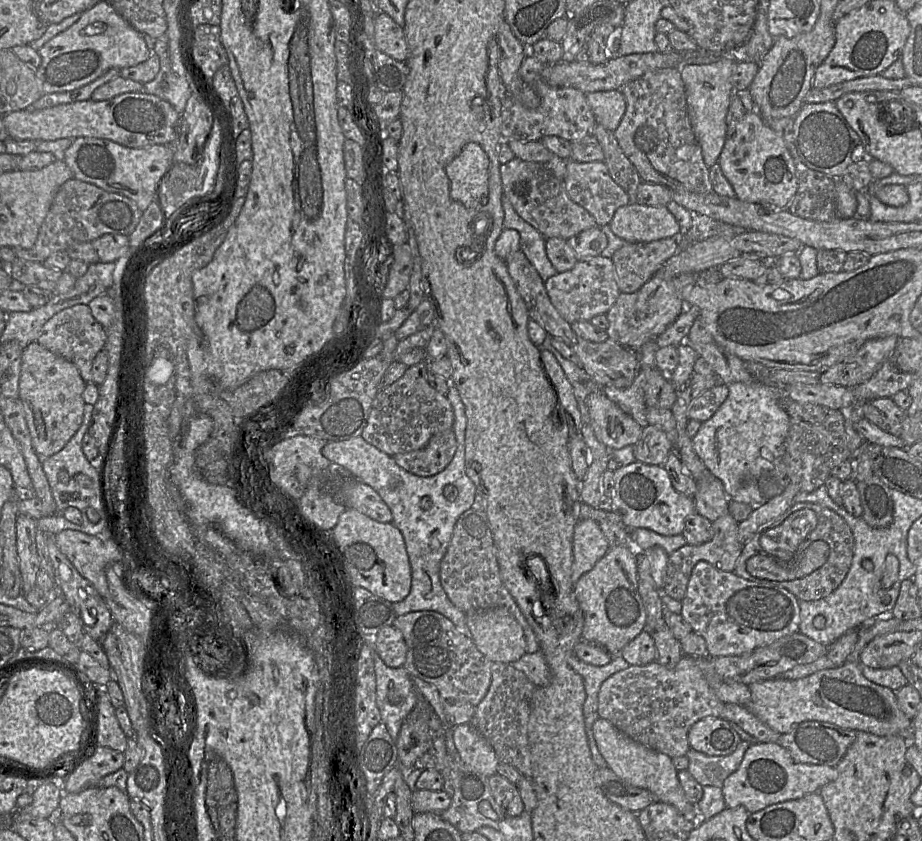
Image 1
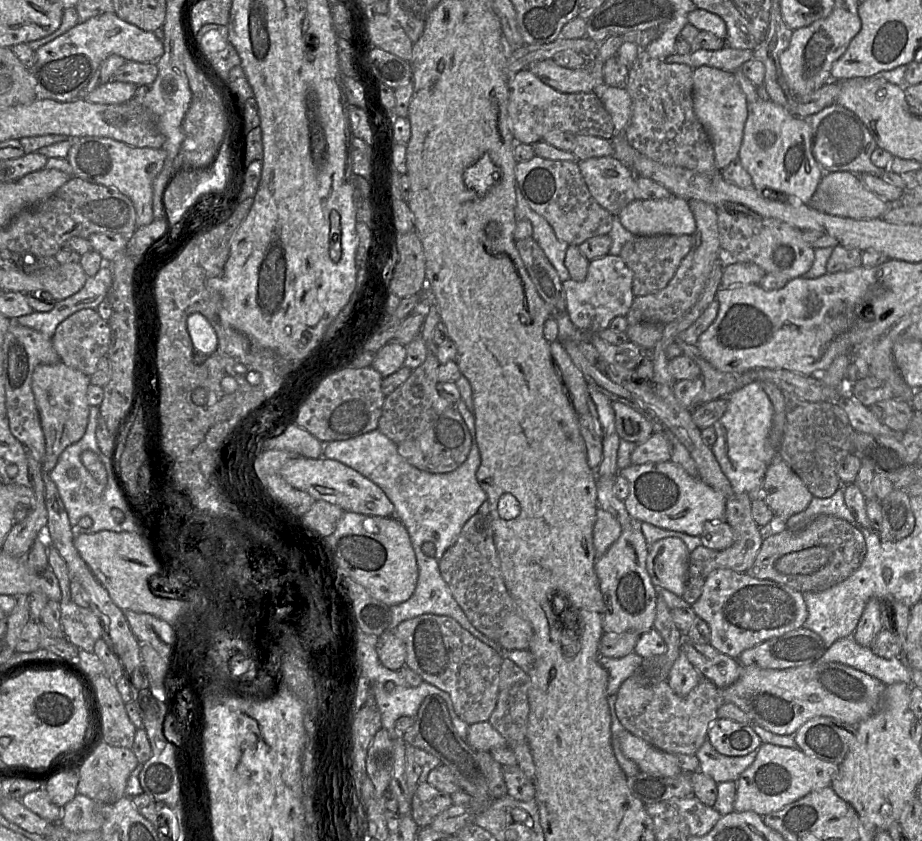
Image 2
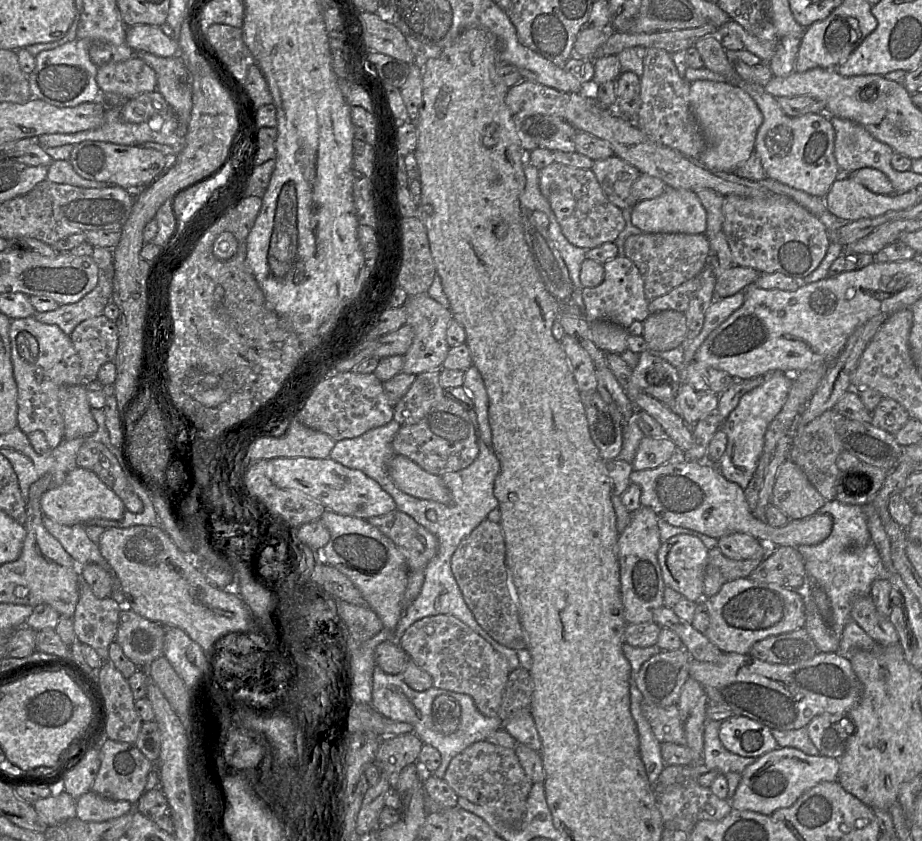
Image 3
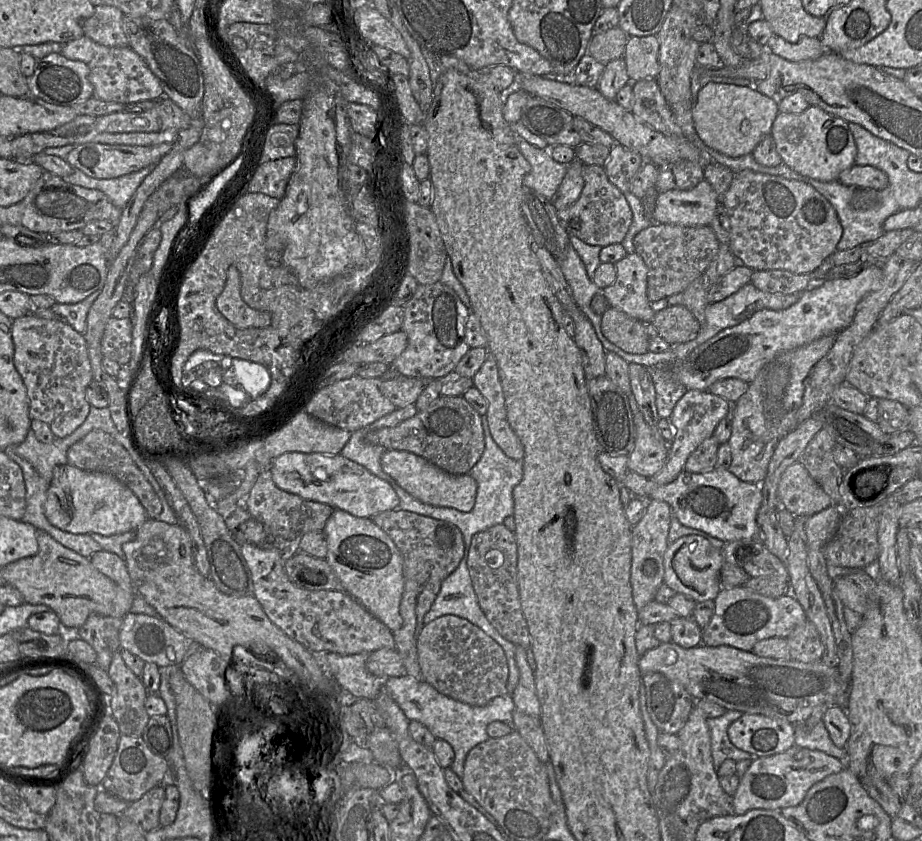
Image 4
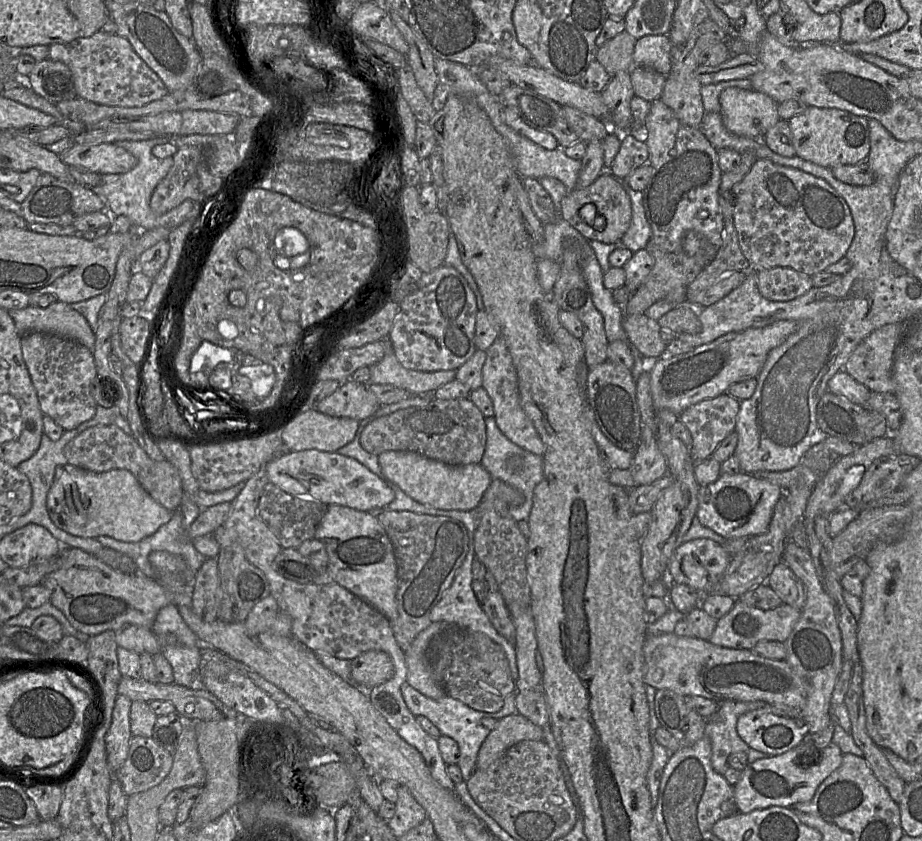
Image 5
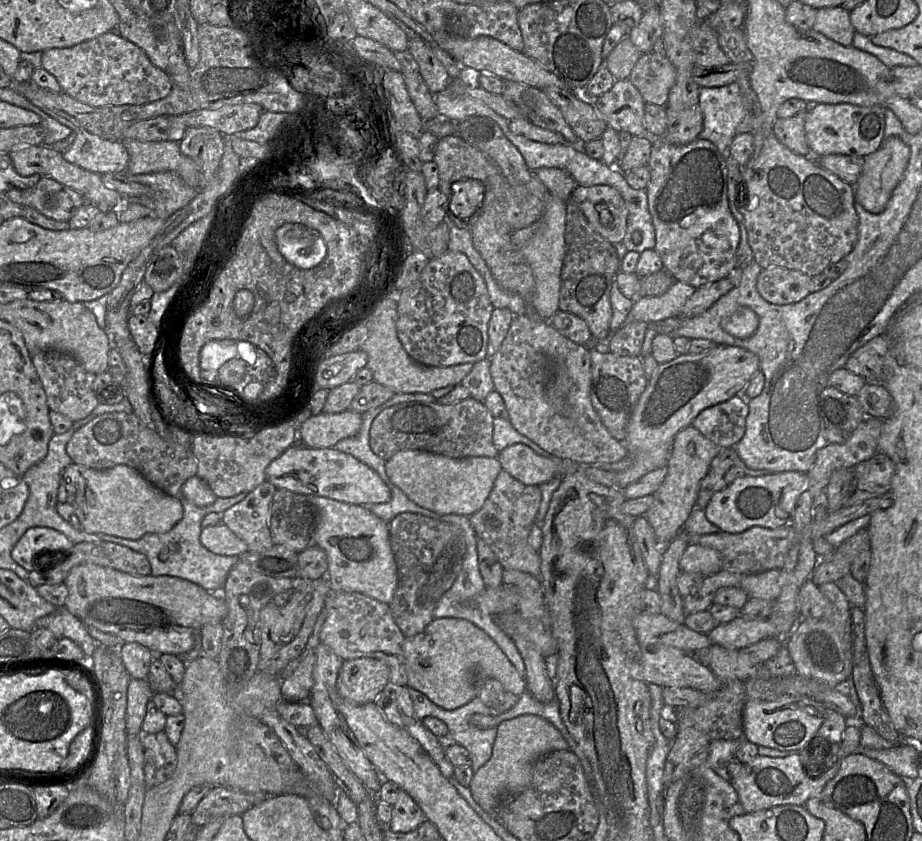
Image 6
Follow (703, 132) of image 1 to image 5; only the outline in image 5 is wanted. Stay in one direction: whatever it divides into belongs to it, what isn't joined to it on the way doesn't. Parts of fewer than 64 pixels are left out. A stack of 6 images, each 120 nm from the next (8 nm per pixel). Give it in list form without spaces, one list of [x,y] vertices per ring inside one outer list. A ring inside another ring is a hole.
[[[727,88],[719,97],[723,125],[738,136],[763,139],[778,121],[778,104],[768,95],[740,88]]]

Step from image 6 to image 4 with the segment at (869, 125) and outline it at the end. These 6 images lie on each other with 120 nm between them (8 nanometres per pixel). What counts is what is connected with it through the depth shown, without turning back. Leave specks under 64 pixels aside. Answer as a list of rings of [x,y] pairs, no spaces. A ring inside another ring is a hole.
[[[810,106],[800,114],[779,112],[770,136],[782,163],[800,175],[822,181],[838,180],[839,175],[854,165],[856,145],[848,122],[817,106]]]

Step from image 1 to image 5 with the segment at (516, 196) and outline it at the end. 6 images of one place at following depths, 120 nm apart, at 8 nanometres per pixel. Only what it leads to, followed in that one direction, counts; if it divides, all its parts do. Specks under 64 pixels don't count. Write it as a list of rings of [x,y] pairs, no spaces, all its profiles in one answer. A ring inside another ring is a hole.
[[[603,171],[597,179],[586,188],[573,188],[567,191],[562,200],[559,216],[566,220],[586,239],[596,240],[603,243],[618,243],[627,231],[632,217],[632,208],[629,196],[623,188],[620,180],[615,178],[609,171]],[[588,203],[592,203],[597,208],[597,213],[606,218],[606,225],[602,229],[595,229],[593,225],[588,225],[579,216],[579,210]]]

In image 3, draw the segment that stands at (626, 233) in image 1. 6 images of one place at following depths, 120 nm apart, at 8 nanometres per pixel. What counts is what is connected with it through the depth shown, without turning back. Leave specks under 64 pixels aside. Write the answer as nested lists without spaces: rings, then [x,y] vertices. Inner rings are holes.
[[[668,188],[658,198],[635,203],[631,210],[632,224],[644,233],[704,234],[706,230],[706,211],[692,190]]]

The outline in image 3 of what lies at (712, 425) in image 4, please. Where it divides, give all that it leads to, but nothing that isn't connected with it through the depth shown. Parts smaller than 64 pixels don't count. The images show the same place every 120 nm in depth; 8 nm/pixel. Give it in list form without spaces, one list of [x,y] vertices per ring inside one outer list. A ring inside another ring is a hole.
[[[680,384],[676,393],[679,415],[691,427],[713,412],[718,412],[719,395],[711,391],[695,390],[690,384]]]

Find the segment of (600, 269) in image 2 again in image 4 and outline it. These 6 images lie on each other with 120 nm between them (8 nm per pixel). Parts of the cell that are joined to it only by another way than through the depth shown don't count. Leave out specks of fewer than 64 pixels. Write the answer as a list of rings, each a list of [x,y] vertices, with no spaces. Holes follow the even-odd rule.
[[[628,253],[615,263],[615,267],[617,272],[615,281],[610,286],[600,289],[599,292],[605,296],[610,308],[623,311],[642,323],[650,324],[655,312],[647,295],[648,269],[645,262],[637,253]]]

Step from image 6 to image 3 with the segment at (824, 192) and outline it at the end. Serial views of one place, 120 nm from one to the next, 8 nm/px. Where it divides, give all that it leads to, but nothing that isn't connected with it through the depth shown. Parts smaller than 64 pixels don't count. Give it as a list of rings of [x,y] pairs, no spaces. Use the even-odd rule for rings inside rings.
[[[727,196],[722,212],[722,231],[733,263],[755,269],[760,274],[781,273],[803,279],[819,266],[831,243],[827,227],[793,199],[760,200]]]

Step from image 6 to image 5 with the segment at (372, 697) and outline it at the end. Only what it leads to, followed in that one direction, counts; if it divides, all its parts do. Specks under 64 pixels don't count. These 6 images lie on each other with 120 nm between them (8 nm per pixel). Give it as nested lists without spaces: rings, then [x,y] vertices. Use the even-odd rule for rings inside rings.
[[[380,650],[362,653],[351,661],[352,678],[368,689],[386,682],[393,674],[391,657]]]

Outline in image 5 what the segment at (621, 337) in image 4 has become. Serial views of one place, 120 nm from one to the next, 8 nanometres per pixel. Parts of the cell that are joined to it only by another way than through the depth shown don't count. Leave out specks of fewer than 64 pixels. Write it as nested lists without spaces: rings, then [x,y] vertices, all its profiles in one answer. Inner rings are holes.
[[[625,314],[622,327],[626,339],[641,356],[658,359],[666,355],[667,343],[661,337],[661,327],[645,314]]]

